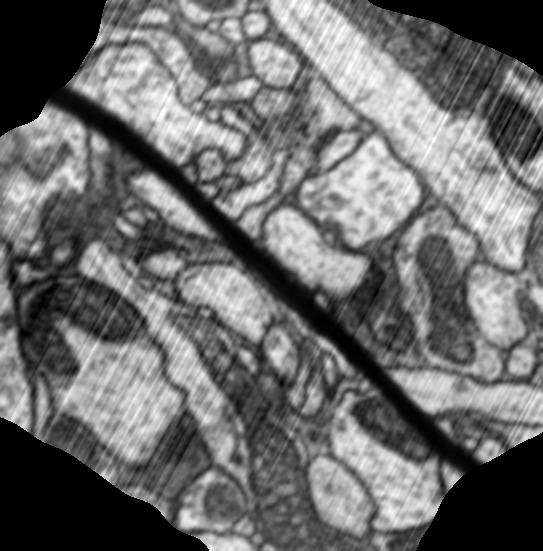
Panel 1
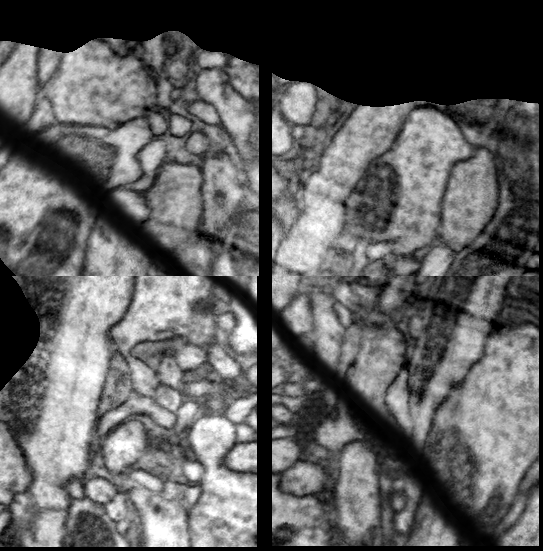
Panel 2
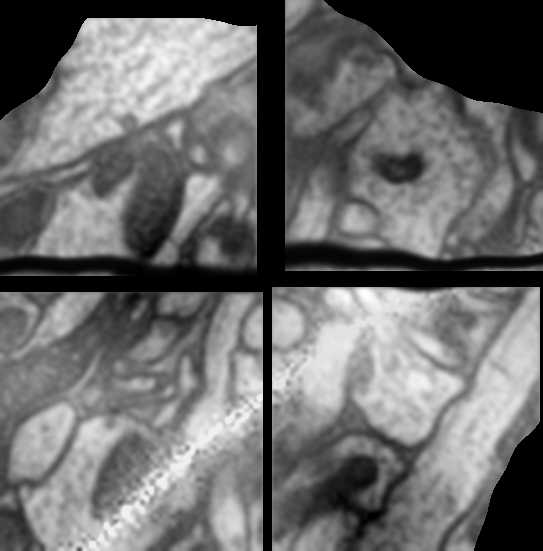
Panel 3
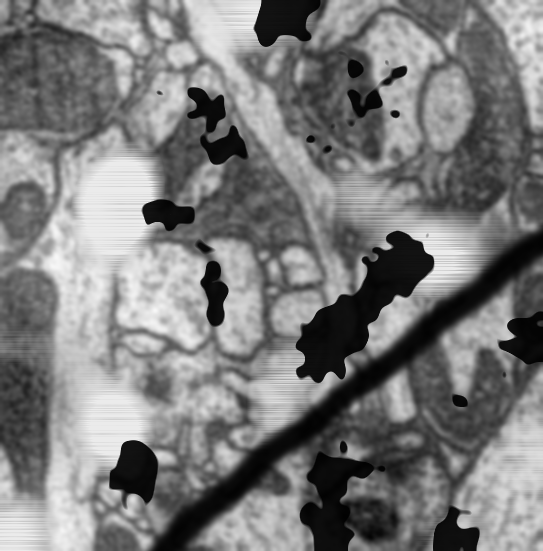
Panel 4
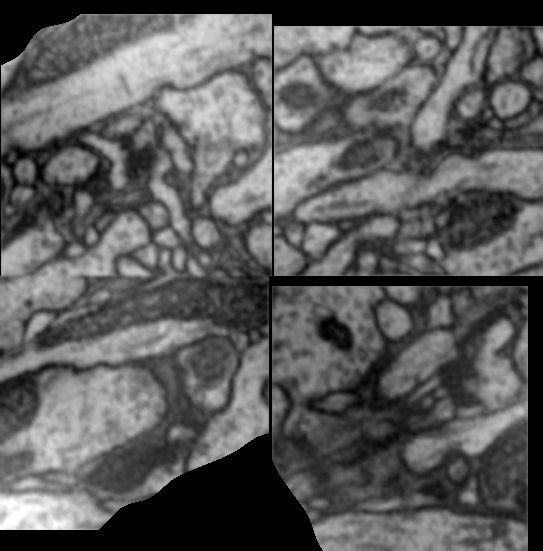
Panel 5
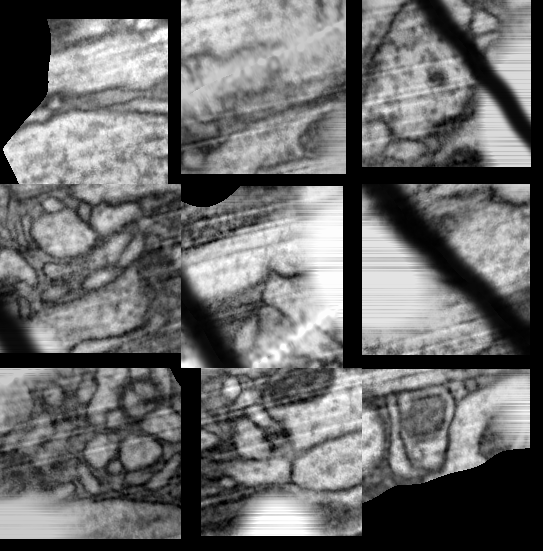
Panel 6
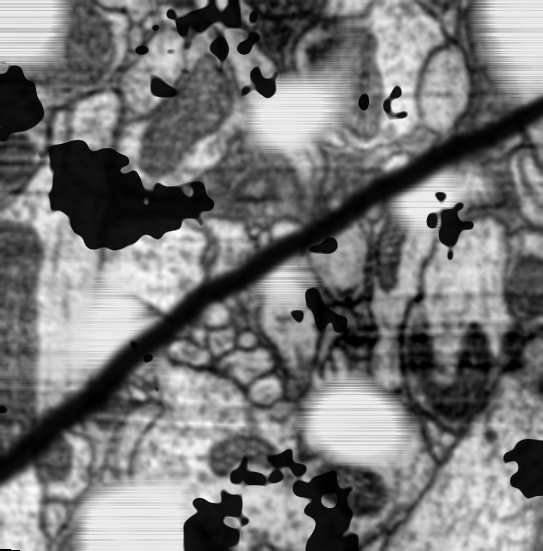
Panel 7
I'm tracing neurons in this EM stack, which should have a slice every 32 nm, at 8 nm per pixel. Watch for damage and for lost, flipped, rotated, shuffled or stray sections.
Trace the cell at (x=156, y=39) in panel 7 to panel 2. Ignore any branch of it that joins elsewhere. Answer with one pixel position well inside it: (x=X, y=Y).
(x=175, y=220)

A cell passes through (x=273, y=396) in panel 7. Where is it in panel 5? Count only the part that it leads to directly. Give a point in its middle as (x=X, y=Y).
(x=393, y=320)

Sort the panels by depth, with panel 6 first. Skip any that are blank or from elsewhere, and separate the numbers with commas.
6, 2, 5, 3, 1, 4, 7

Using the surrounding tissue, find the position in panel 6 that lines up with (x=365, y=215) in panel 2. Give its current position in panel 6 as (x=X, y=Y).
(x=278, y=384)

